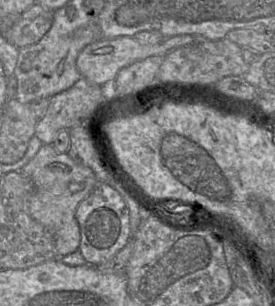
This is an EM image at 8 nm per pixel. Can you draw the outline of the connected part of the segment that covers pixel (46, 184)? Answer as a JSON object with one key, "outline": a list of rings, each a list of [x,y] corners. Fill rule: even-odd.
{"outline":[[[43,144],[20,172],[34,185],[29,214],[53,234],[58,257],[77,251],[80,244],[80,228],[75,212],[79,203],[98,185],[93,171],[73,161],[67,152],[60,153],[52,144]]]}

